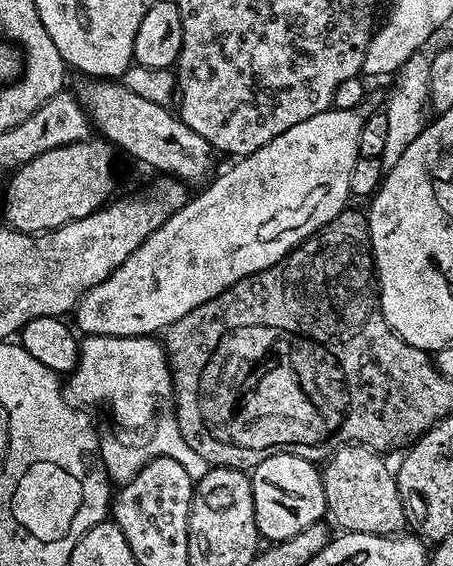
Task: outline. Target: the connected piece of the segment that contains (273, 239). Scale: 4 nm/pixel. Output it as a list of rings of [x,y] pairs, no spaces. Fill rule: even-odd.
[[[327,109],[310,119],[302,119],[290,131],[282,131],[266,147],[258,147],[258,151],[239,158],[221,177],[213,176],[207,182],[208,189],[197,197],[196,194],[189,196],[188,202],[150,234],[126,263],[102,279],[98,287],[90,287],[90,291],[80,296],[74,310],[75,328],[81,334],[94,337],[156,335],[243,277],[279,263],[290,250],[330,223],[349,204],[350,171],[354,171],[354,163],[360,158],[358,135],[364,119],[360,109]]]

